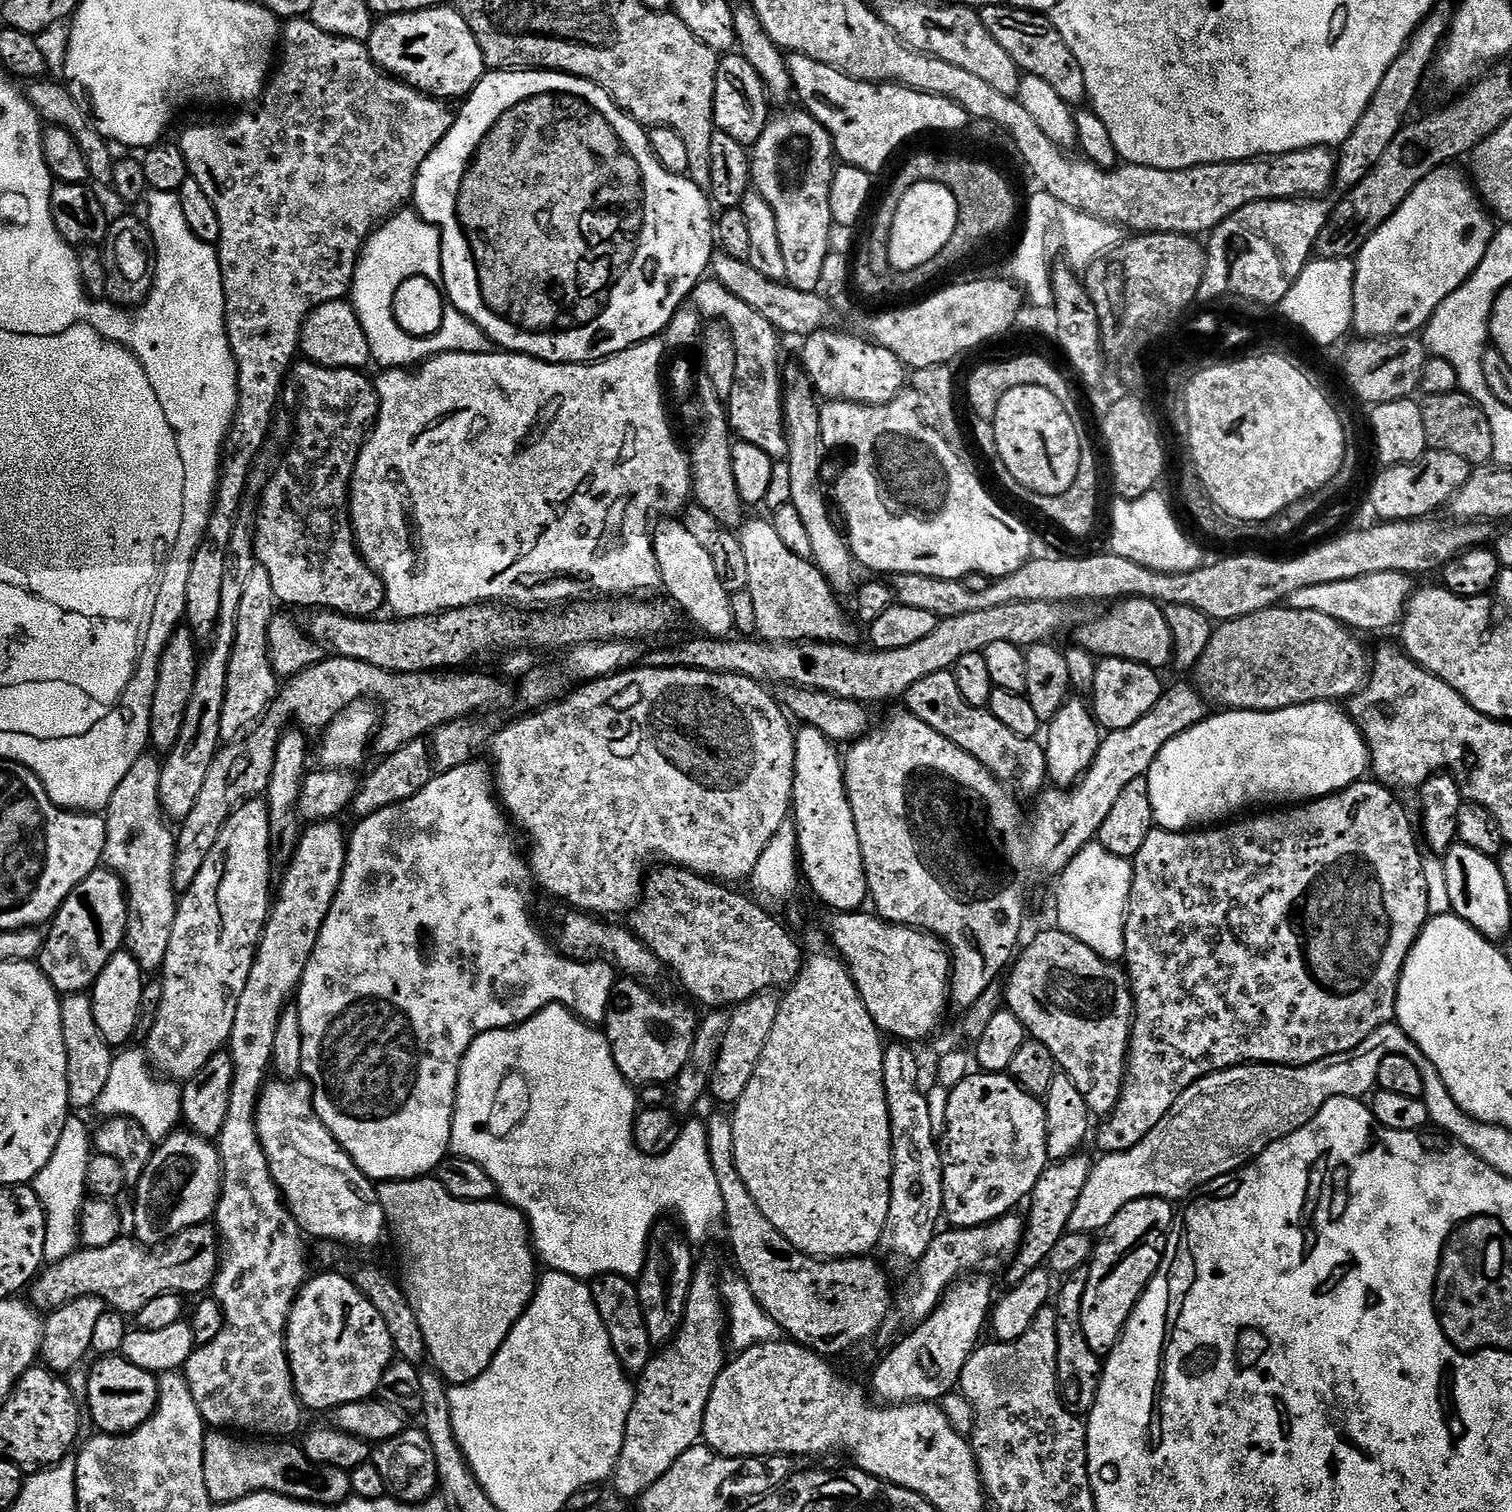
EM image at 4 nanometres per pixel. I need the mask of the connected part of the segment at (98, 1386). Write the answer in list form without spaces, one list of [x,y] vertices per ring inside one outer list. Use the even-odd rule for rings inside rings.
[[[121,1354],[104,1356],[88,1369],[86,1412],[106,1436],[125,1436],[138,1430],[154,1414],[160,1397],[160,1381],[153,1373],[134,1366]]]

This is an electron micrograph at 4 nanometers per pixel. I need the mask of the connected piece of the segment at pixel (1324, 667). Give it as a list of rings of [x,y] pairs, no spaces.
[[[1277,606],[1267,608],[1261,612],[1255,612],[1249,616],[1243,616],[1237,620],[1223,621],[1213,631],[1210,638],[1210,646],[1206,646],[1206,654],[1202,654],[1202,658],[1196,663],[1194,669],[1195,687],[1200,689],[1204,695],[1205,701],[1209,705],[1215,706],[1220,710],[1235,710],[1238,712],[1273,712],[1274,710],[1282,710],[1290,706],[1298,706],[1299,704],[1318,704],[1321,702],[1344,702],[1356,695],[1370,679],[1370,656],[1364,653],[1364,648],[1352,636],[1345,625],[1338,623],[1334,618],[1330,618],[1326,614],[1318,614],[1314,610],[1298,610],[1287,606]]]

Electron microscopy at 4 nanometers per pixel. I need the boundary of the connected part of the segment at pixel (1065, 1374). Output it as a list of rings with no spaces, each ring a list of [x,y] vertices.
[[[1087,1267],[1074,1270],[1072,1275],[1059,1285],[1058,1295],[1054,1300],[1056,1317],[1058,1318],[1058,1382],[1060,1397],[1070,1412],[1081,1418],[1091,1412],[1096,1395],[1100,1389],[1100,1373],[1102,1360],[1090,1350],[1090,1342],[1086,1342],[1086,1334],[1082,1330],[1082,1294],[1086,1294],[1088,1281]]]

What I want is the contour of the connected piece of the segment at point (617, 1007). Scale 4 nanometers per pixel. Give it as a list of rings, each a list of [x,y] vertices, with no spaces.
[[[635,978],[620,979],[615,981],[602,1025],[614,1062],[633,1086],[667,1085],[675,1081],[692,1053],[698,1027],[697,1009],[687,1008],[680,1000],[659,1000],[648,989],[651,987]]]

